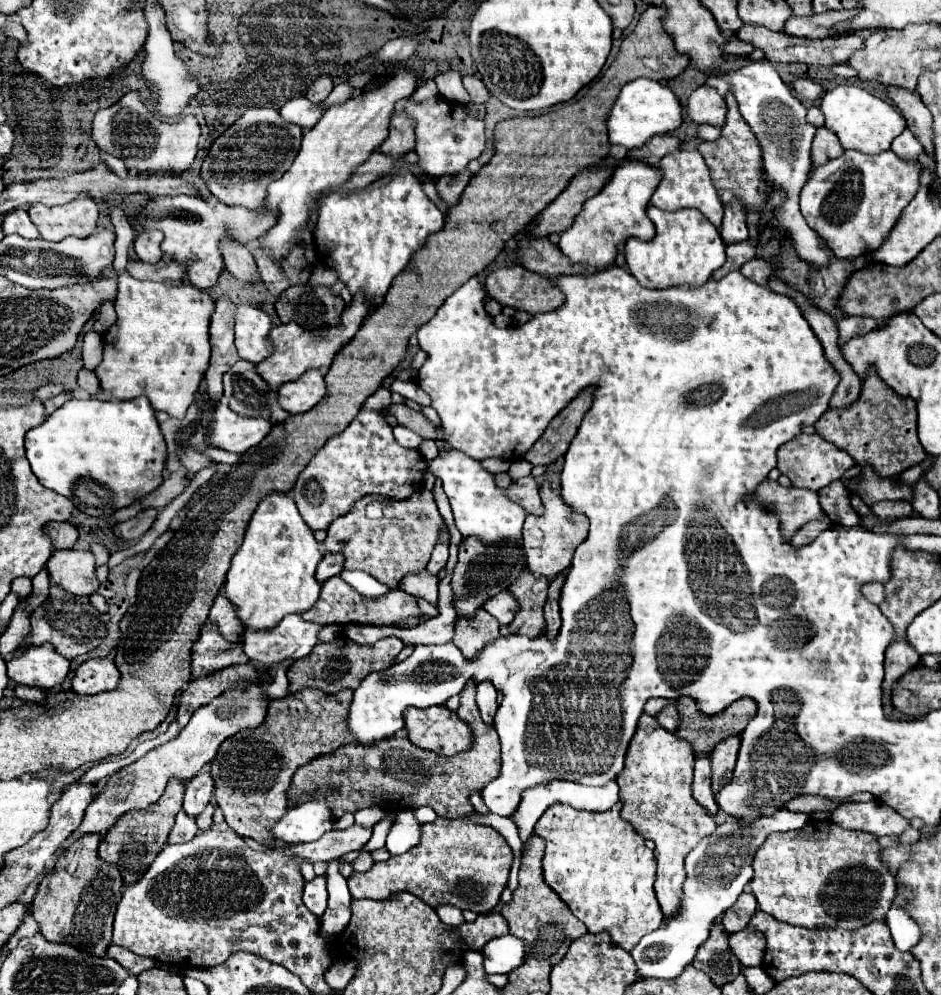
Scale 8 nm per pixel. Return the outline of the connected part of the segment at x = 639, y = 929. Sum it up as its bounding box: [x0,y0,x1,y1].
[535,802,663,950]

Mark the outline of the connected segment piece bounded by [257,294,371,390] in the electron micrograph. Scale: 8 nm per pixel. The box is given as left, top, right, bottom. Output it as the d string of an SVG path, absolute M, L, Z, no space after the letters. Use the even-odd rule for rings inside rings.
M357 294L357 296L353 296L353 302L349 306L345 306L343 326L339 326L339 330L321 330L319 334L311 334L311 330L303 330L301 326L295 326L295 322L273 328L271 340L275 344L275 352L267 360L257 364L257 372L265 378L265 382L269 382L269 386L273 390L277 390L281 384L297 380L311 368L329 368L333 362L333 356L357 334L357 330L363 324L369 310L371 310L371 302L367 298L363 298L363 294Z

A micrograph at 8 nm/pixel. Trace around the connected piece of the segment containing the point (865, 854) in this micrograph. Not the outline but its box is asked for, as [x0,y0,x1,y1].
[749,820,897,930]

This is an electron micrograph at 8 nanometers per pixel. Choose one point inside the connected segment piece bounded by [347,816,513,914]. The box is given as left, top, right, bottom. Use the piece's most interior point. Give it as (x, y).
(458, 862)

